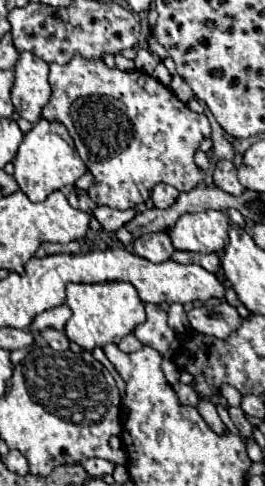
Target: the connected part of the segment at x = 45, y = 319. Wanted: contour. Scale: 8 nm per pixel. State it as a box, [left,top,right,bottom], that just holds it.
[30,305,72,331]

